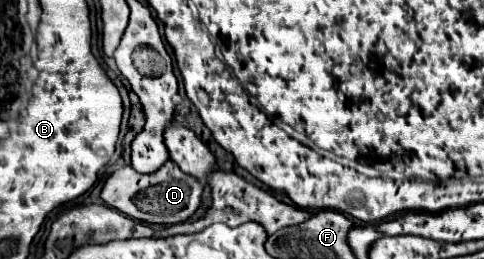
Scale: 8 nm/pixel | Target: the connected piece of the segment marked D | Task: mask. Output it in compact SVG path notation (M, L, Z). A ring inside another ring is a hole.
M168 159L158 171L144 175L132 169L132 165L124 165L116 169L104 183L102 199L106 205L122 211L128 217L134 217L146 225L174 225L186 221L202 201L204 183L196 177L178 169L178 165Z

